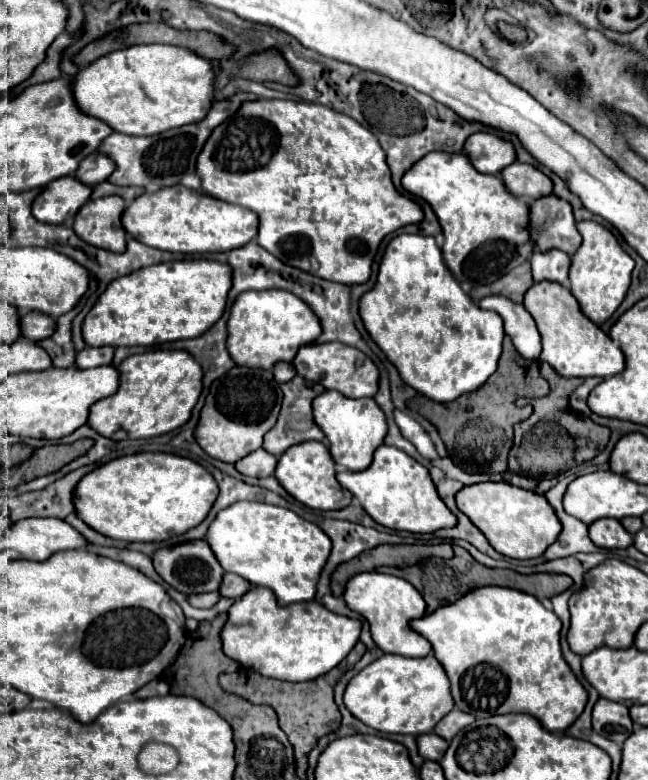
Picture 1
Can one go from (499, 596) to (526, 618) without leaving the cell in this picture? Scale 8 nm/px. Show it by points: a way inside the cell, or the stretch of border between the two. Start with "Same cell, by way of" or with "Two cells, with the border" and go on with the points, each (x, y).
Same cell, by way of (512, 609)

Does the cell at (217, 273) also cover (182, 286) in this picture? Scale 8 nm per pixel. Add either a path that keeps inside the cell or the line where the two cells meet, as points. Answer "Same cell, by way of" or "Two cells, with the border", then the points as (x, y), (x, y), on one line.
Same cell, by way of (193, 270)

